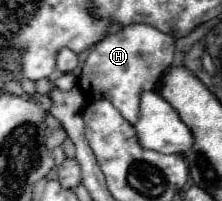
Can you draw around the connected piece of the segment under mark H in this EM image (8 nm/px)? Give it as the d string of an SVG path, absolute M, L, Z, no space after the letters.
M131 24L119 34L105 36L97 42L83 64L79 76L79 88L89 100L107 98L131 124L137 120L139 94L143 90L155 90L161 74L171 66L175 54L175 38L157 30L151 24Z

